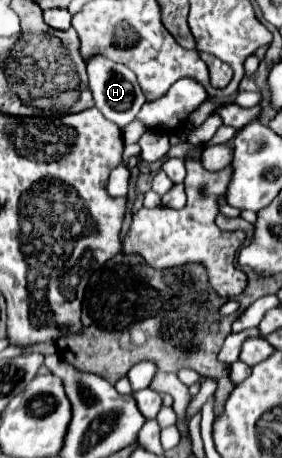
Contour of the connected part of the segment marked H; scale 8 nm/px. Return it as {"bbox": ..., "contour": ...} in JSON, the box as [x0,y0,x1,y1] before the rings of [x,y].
{"bbox":[87,56,145,128],"contour":[[[91,56],[87,60],[87,74],[89,74],[89,90],[93,94],[95,106],[101,110],[101,114],[107,120],[115,122],[119,128],[125,128],[129,122],[133,122],[137,112],[145,104],[145,96],[137,82],[137,76],[125,64],[111,62],[105,56]]]}

